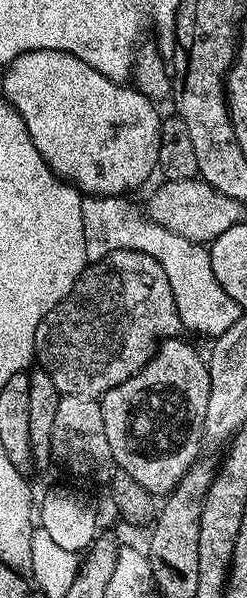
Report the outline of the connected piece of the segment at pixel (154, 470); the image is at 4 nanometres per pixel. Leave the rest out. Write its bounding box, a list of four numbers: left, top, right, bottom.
[103,337,209,495]

